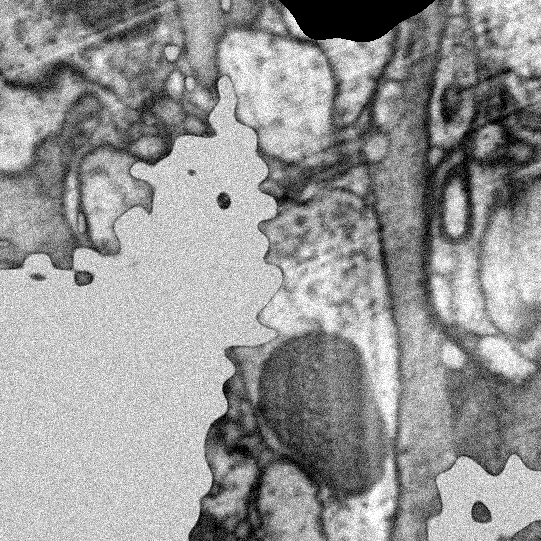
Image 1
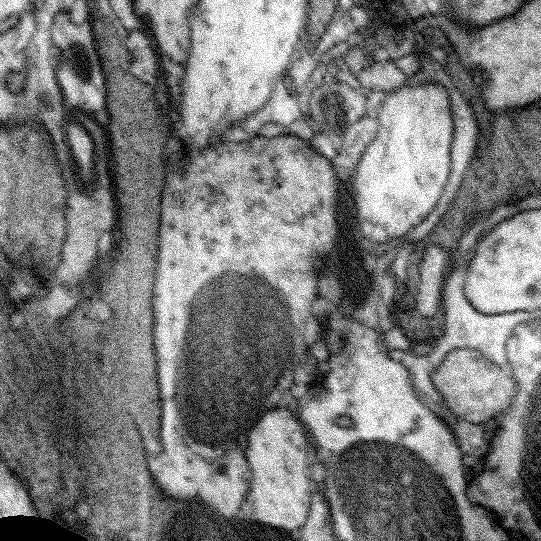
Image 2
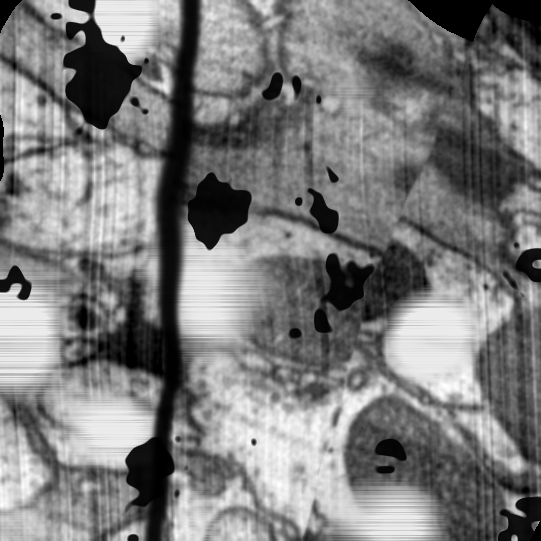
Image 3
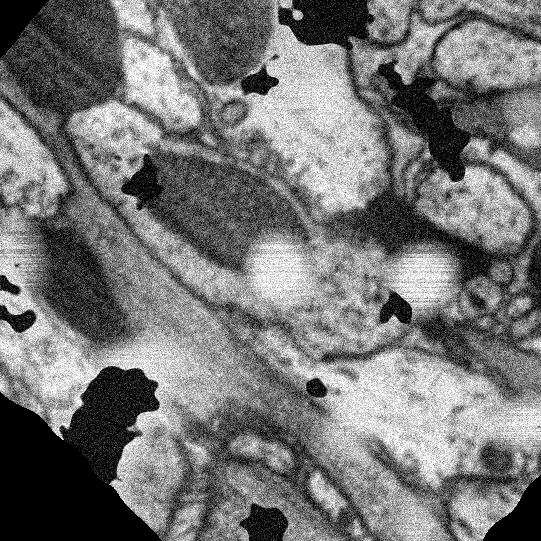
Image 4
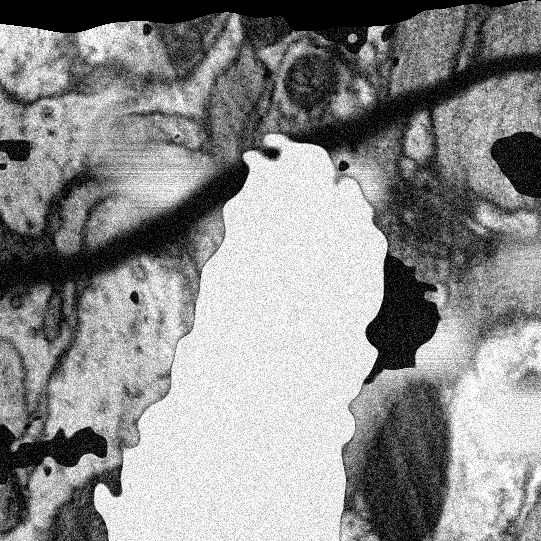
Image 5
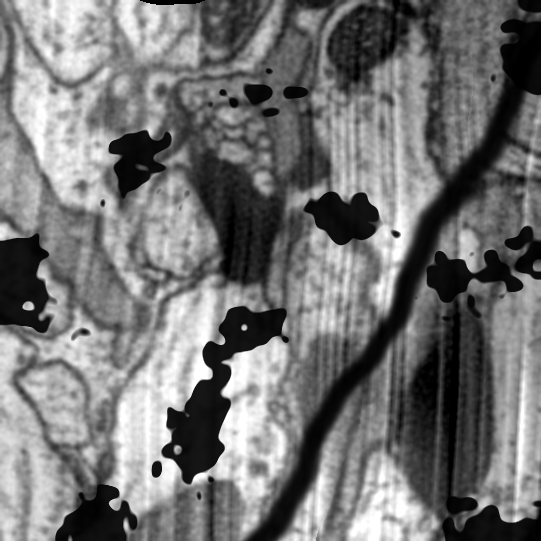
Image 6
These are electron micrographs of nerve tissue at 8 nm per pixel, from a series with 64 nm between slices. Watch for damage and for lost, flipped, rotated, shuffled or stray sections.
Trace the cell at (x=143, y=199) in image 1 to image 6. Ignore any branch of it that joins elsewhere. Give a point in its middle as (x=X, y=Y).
(x=179, y=234)

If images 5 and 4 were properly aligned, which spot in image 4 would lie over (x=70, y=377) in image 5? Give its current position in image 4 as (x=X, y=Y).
(x=344, y=69)

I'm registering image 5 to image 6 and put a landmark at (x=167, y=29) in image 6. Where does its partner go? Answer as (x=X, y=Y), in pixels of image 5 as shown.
(x=116, y=57)

